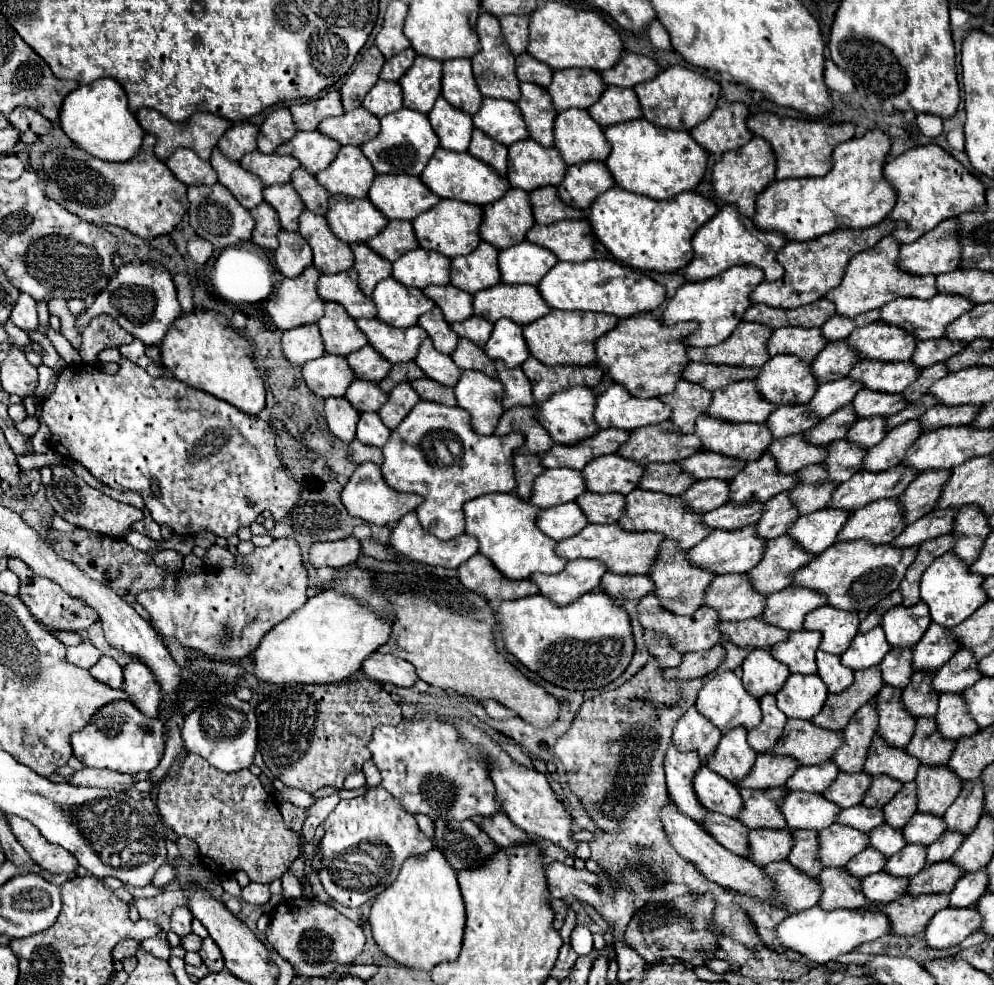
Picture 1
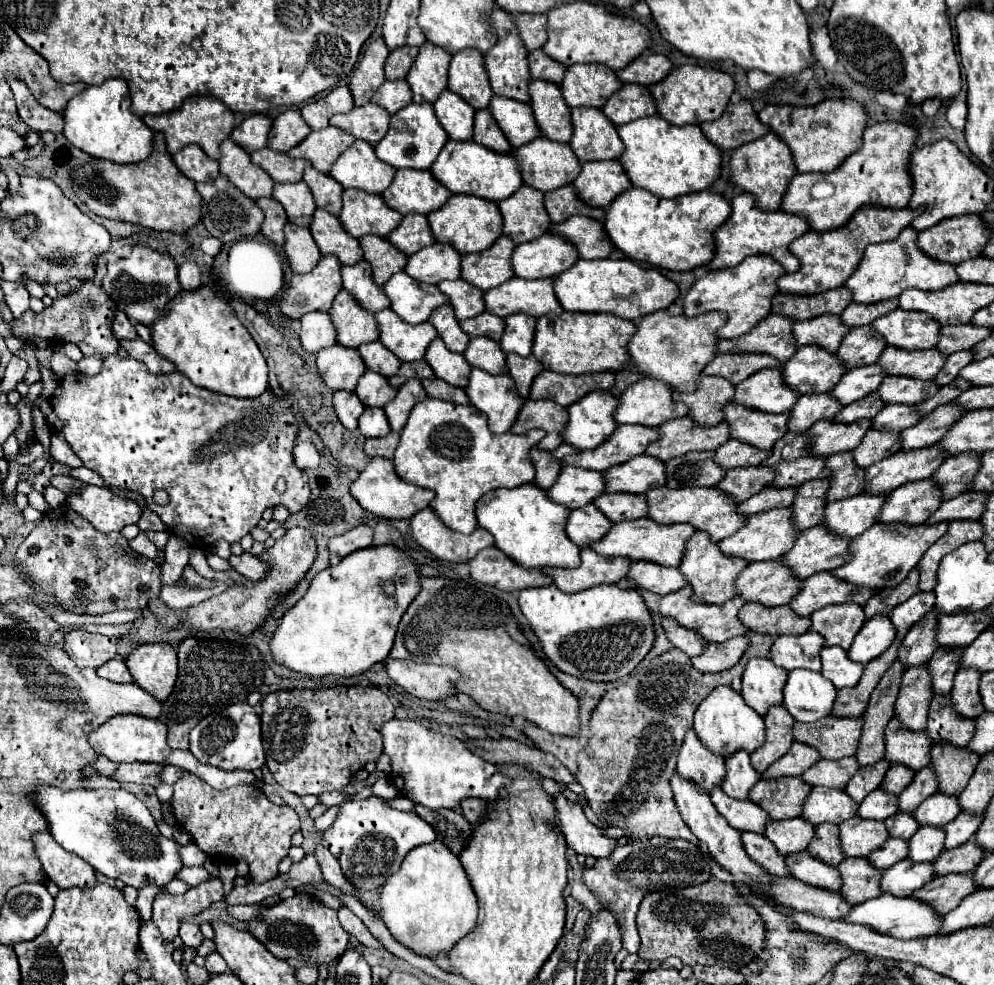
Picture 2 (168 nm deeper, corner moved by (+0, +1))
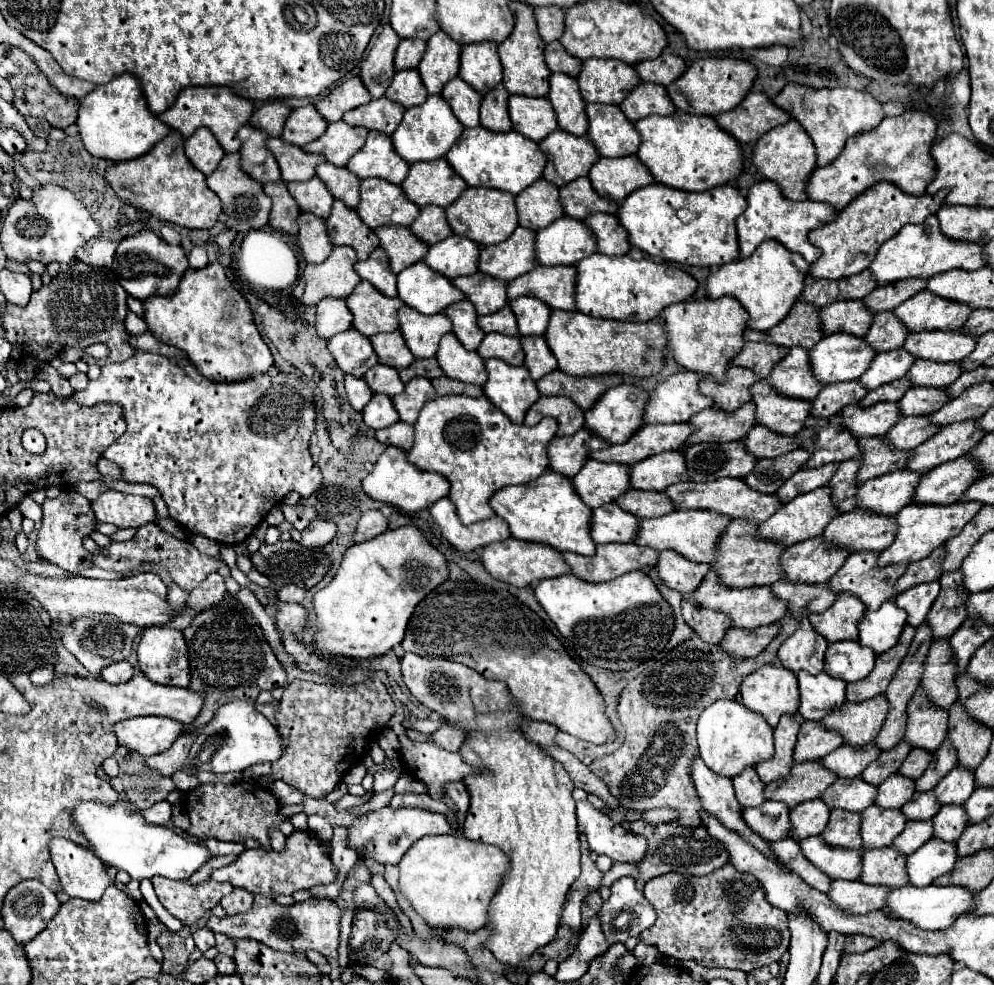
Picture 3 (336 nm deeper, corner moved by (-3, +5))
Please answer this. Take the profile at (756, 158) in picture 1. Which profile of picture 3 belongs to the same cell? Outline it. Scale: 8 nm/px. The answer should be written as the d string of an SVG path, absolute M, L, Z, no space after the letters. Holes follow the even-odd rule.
M792 119L780 127L774 127L758 139L754 149L754 165L766 179L780 185L784 197L792 201L804 201L808 199L806 183L816 169L816 149L804 127L796 119Z

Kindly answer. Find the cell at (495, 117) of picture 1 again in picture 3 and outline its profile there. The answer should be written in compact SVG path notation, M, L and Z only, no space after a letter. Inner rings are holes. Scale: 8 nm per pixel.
M510 95L510 119L518 133L532 141L542 141L556 127L556 113L546 97Z

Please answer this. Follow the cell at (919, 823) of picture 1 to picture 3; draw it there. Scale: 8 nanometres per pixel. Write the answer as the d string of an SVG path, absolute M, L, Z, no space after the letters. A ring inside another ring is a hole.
M954 767L936 787L934 793L942 805L950 803L966 803L972 791L976 789L976 783L972 779L974 771L964 771L964 767Z

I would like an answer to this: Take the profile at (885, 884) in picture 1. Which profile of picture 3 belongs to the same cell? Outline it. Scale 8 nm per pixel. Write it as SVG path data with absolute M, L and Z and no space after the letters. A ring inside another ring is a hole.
M932 837L918 851L908 855L908 877L914 887L926 887L936 877L946 875L954 869L956 843L944 843L942 839Z

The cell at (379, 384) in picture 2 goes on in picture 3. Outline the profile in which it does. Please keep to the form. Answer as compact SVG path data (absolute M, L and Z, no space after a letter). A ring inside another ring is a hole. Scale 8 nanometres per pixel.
M380 363L374 365L372 369L368 369L364 379L372 387L374 393L384 393L384 395L394 397L404 391L404 383L400 381L398 371L388 365L380 365Z

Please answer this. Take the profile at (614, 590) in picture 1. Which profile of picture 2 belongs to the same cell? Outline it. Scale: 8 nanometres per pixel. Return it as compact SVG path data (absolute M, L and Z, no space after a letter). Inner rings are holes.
M631 563L625 579L629 579L635 587L657 595L667 595L687 585L679 569L659 567L655 563Z

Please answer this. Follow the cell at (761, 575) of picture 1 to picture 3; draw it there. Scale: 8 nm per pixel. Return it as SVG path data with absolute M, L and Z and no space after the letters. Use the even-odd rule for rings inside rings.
M850 511L834 517L828 527L824 529L822 537L828 541L832 547L844 547L850 549L852 553L856 551L884 551L892 539L896 539L896 523L892 523L896 515L888 515L888 519L882 519L882 515L872 515L872 511Z

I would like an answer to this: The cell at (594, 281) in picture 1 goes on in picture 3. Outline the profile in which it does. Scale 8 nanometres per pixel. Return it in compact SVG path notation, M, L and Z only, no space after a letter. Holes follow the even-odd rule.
M594 253L582 259L576 269L578 311L614 321L652 321L660 315L660 311L664 311L664 307L692 297L698 287L692 275L674 265L658 263L654 259L632 259L628 255L608 257L602 253Z

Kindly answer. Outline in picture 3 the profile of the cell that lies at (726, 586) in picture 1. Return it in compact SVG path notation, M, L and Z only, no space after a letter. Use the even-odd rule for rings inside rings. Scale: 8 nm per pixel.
M812 537L788 547L780 559L786 579L798 583L824 583L828 581L844 563L848 555L844 551L824 551L820 537Z

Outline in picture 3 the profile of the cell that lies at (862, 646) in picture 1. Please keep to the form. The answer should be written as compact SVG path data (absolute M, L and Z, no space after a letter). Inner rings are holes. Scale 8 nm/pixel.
M886 601L878 611L864 611L858 631L860 645L872 647L876 653L884 653L894 647L906 625L906 615L894 601Z

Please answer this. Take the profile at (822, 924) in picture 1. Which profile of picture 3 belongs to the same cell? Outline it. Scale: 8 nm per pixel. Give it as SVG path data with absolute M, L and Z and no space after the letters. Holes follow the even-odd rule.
M928 885L928 887L898 887L888 895L888 911L896 913L900 919L906 919L914 925L918 925L920 929L926 931L938 931L938 929L948 929L962 913L972 911L974 909L974 899L976 893L968 891L966 887L960 885L948 885L948 887L936 887L936 885Z

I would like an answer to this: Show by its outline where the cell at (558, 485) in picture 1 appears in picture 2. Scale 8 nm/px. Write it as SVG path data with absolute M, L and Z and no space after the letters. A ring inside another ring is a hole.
M567 465L561 469L553 487L547 489L547 495L551 501L565 505L567 509L575 509L591 503L603 491L603 473Z

